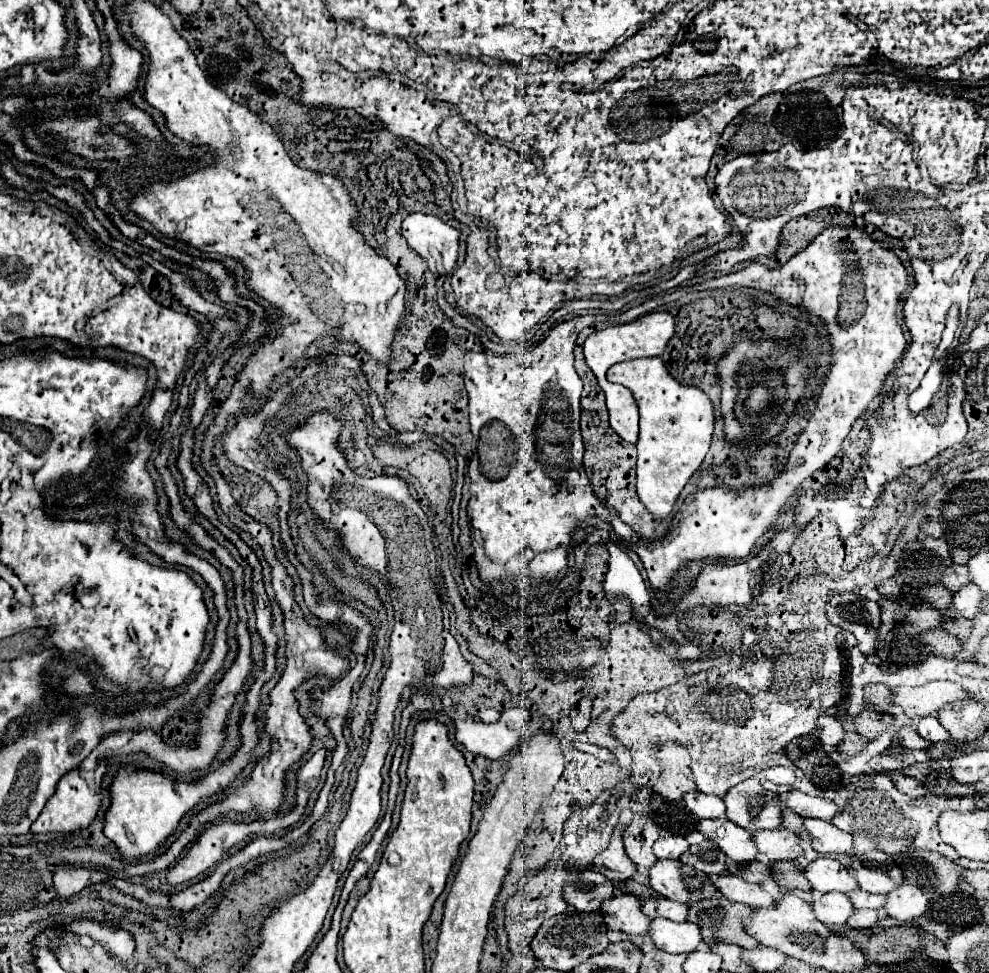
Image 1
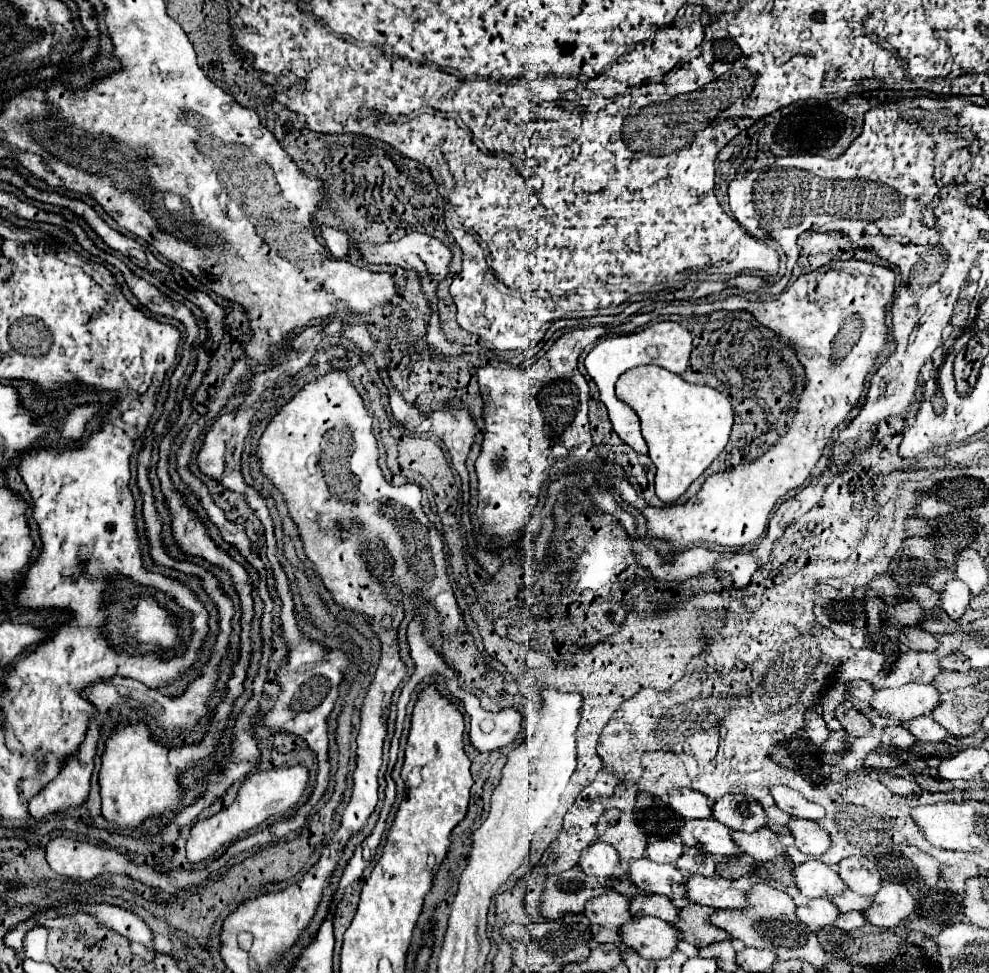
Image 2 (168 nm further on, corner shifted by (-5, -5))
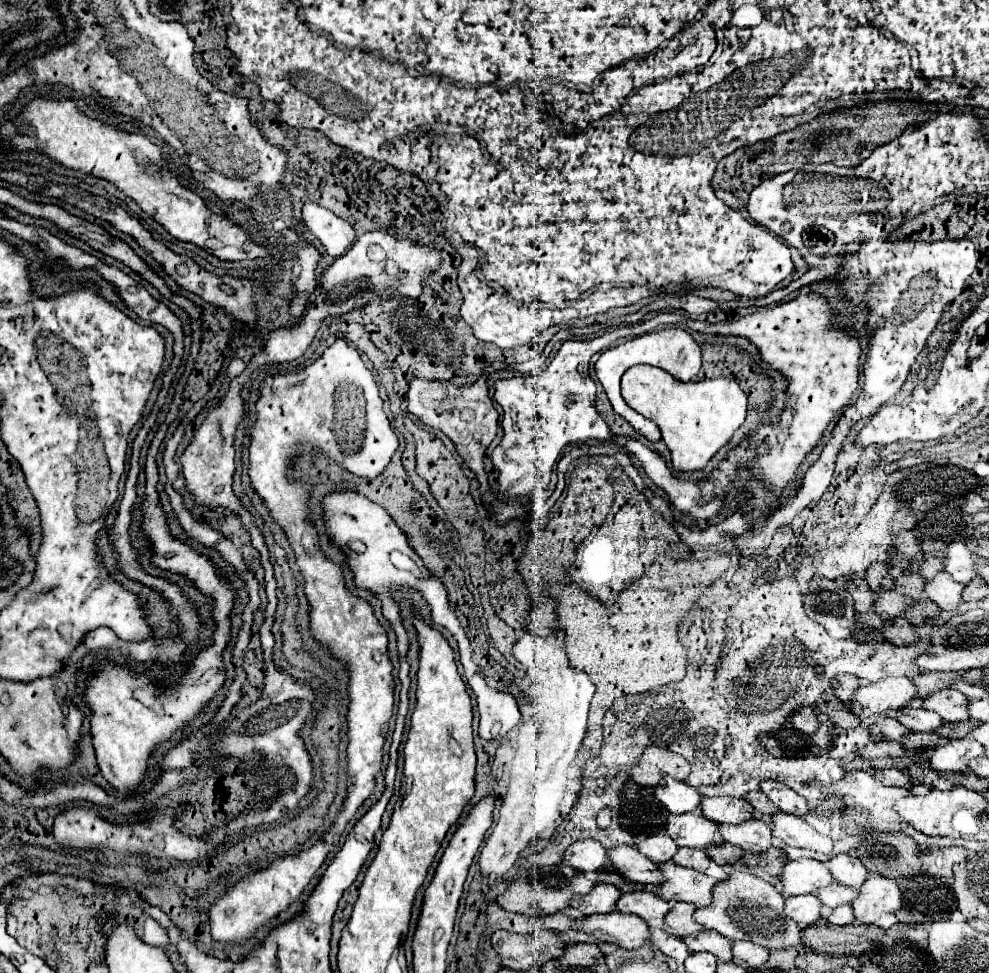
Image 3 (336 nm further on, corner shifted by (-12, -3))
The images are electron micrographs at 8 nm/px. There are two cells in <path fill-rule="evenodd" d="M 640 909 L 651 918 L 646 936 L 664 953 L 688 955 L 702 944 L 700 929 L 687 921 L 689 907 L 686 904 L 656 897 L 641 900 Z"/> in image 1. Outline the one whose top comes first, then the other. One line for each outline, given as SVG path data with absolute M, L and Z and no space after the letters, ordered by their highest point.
M656 897L640 901L643 914L653 918L664 918L673 922L687 921L689 907L686 904L669 900L669 898Z
M660 917L651 919L646 936L657 949L675 955L695 952L703 942L696 924L688 921L678 923Z

